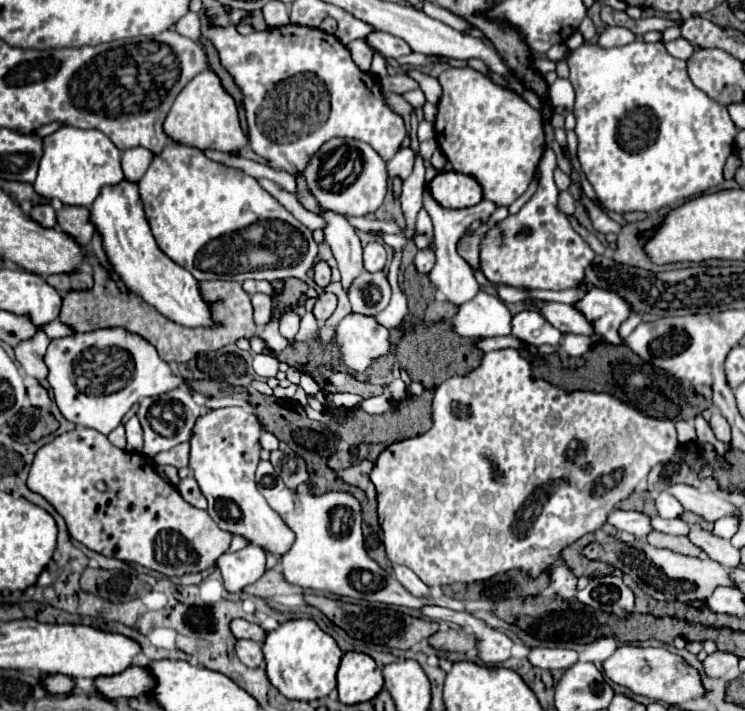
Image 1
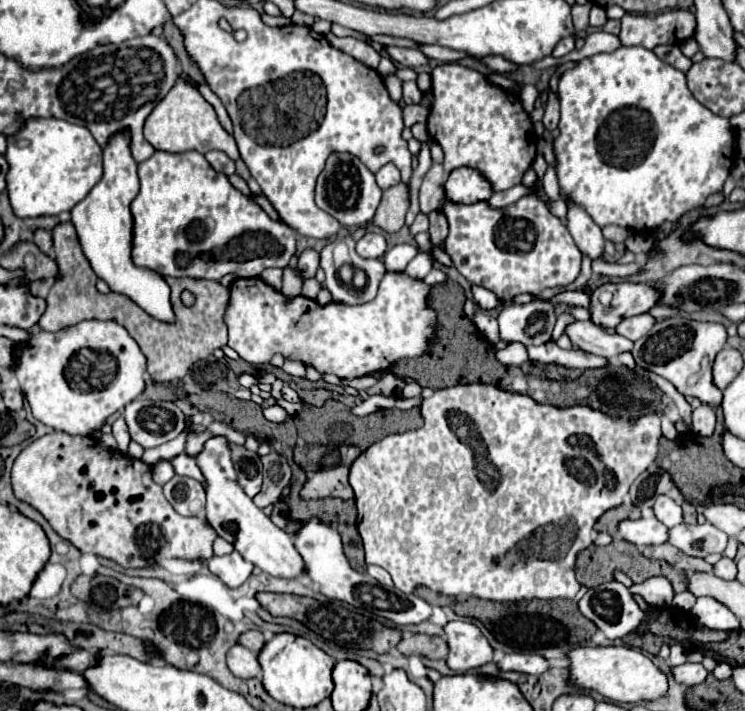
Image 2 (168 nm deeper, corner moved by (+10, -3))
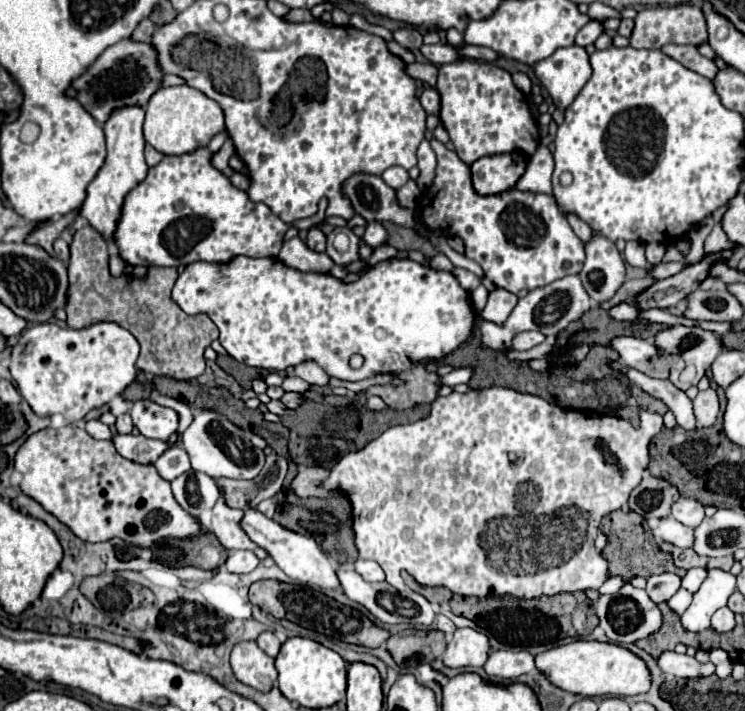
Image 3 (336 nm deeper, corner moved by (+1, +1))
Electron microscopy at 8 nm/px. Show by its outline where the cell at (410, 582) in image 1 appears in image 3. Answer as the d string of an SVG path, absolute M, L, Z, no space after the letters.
M356 559L354 569L366 579L366 581L384 581L384 573L382 567L376 561L364 561L364 559Z

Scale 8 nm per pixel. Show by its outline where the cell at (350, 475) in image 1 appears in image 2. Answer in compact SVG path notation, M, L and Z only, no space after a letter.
M333 467L311 475L301 495L305 499L323 499L323 497L355 499L355 493L349 485L349 467Z

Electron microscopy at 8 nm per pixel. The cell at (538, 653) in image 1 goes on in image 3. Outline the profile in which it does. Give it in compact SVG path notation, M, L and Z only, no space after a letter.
M516 647L492 651L484 663L484 671L490 677L516 679L524 673L534 671L534 655L530 655L526 649Z

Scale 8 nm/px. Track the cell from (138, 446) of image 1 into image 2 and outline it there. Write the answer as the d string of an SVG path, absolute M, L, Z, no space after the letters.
M119 417L119 419L113 423L113 437L115 437L117 445L119 445L117 449L119 449L123 455L127 455L127 451L129 451L129 443L131 443L131 437L129 437L127 423L125 423L123 417Z

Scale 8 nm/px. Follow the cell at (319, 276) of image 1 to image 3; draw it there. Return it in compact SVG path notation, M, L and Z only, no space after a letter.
M310 227L308 229L308 237L306 237L306 245L314 251L324 251L326 249L326 237L320 231L320 227Z

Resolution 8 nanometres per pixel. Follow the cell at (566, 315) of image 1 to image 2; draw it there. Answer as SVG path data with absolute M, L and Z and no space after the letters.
M575 321L565 327L565 335L583 351L601 355L605 359L615 359L623 351L633 349L633 341L619 333L611 333L593 325L593 321Z

